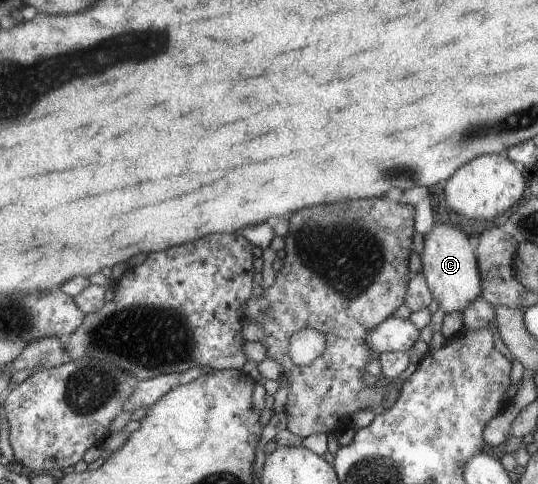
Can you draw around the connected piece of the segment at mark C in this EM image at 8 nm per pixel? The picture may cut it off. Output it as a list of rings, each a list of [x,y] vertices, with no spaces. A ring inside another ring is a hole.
[[[435,223],[424,239],[425,246],[423,254],[420,255],[423,265],[422,274],[432,296],[437,301],[439,309],[444,310],[446,314],[461,313],[481,296],[482,278],[480,273],[477,273],[478,259],[475,259],[477,252],[471,247],[467,235],[451,225]]]

